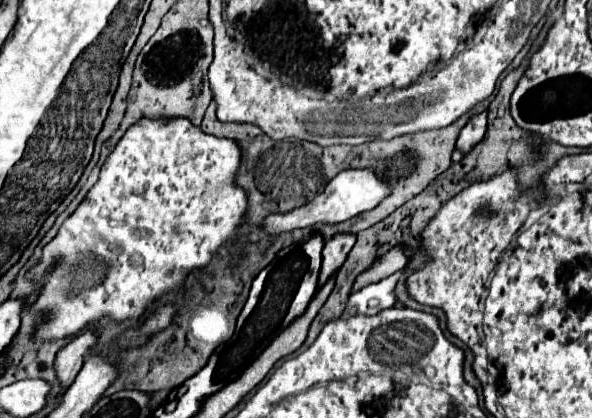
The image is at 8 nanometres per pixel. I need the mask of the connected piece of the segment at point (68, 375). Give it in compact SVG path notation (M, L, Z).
M82 332L78 338L74 338L72 342L68 342L60 354L56 356L54 362L54 370L56 370L56 378L60 380L62 392L74 382L76 374L82 368L84 362L84 354L90 350L90 346L94 346L96 342L96 334L92 332Z

